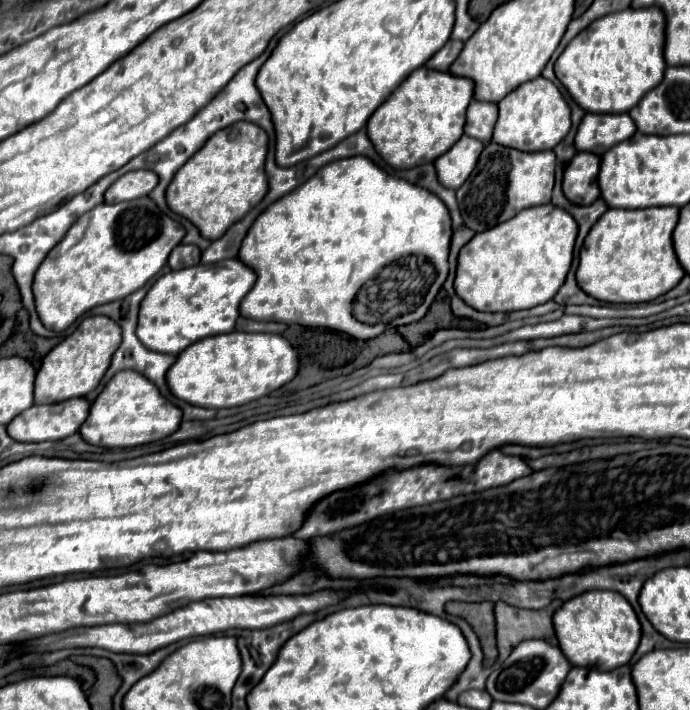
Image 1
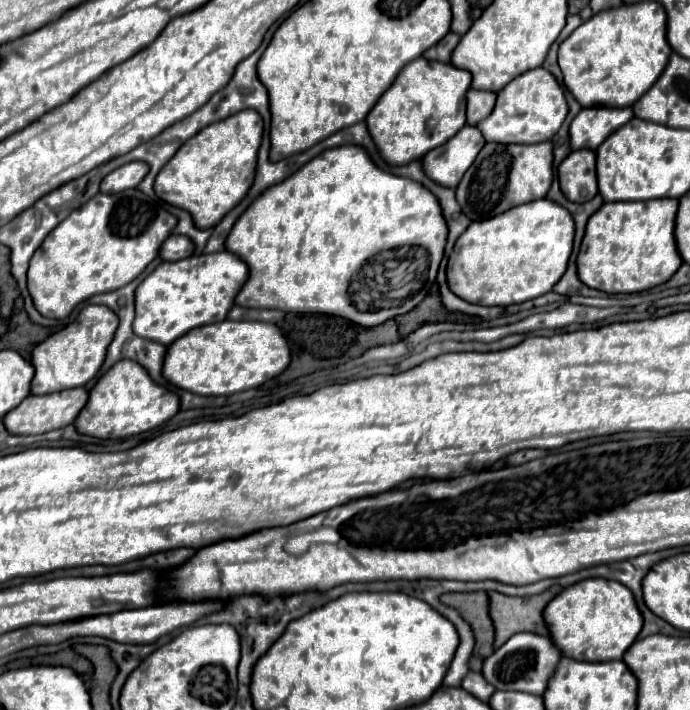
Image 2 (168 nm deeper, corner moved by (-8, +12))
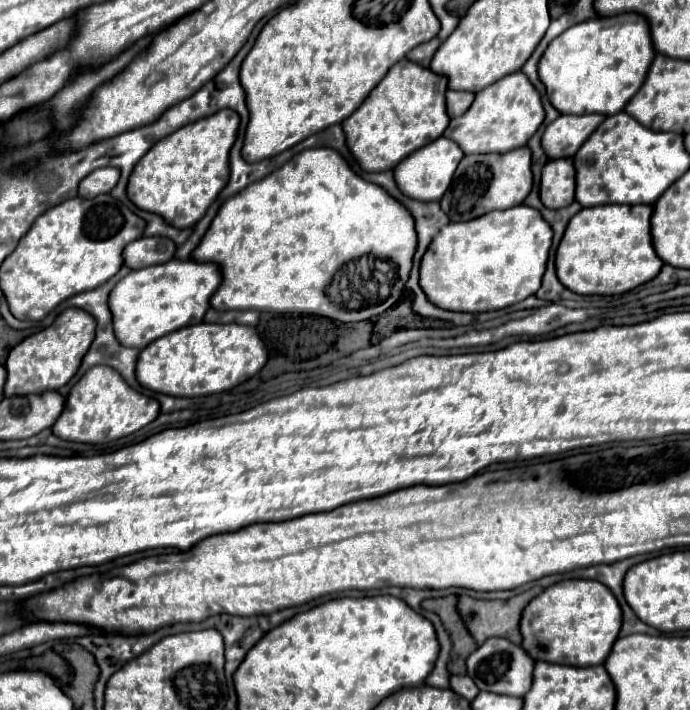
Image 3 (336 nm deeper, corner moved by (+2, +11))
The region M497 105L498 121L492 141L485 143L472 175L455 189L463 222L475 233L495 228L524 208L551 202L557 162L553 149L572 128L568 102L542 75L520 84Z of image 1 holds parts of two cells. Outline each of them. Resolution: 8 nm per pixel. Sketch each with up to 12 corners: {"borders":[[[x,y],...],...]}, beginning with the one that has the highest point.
{"borders":[[[540,75],[498,103],[492,141],[553,150],[571,109]],[[485,143],[455,189],[465,226],[488,231],[550,203],[553,150]]]}

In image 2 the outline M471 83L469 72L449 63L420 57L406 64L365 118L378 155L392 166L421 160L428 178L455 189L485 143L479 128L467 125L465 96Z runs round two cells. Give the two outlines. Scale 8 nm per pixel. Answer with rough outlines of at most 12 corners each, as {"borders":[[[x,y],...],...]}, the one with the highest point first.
{"borders":[[[420,57],[365,118],[378,155],[418,161],[467,126],[472,75]],[[464,126],[423,156],[424,172],[455,189],[484,143]]]}

